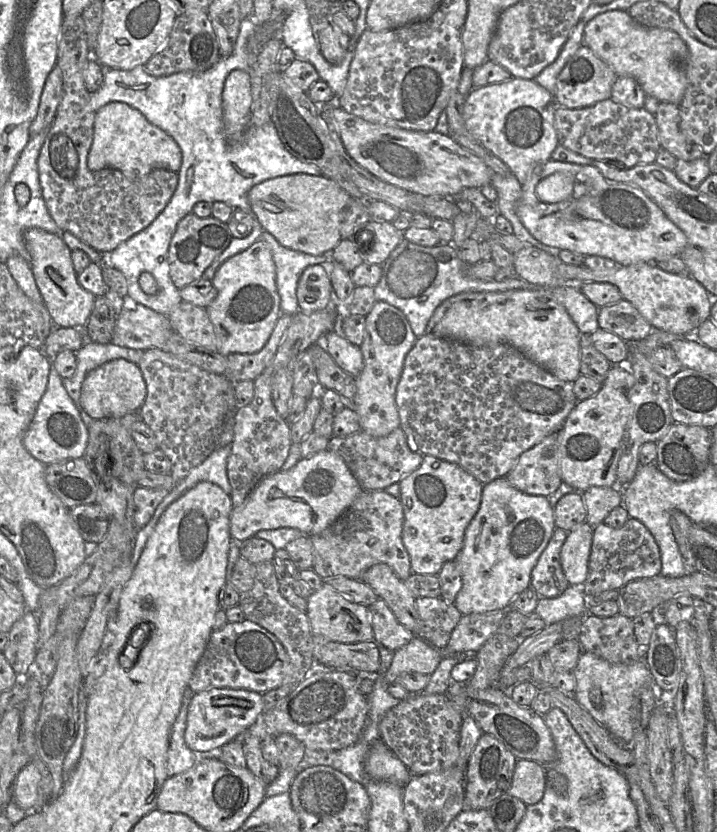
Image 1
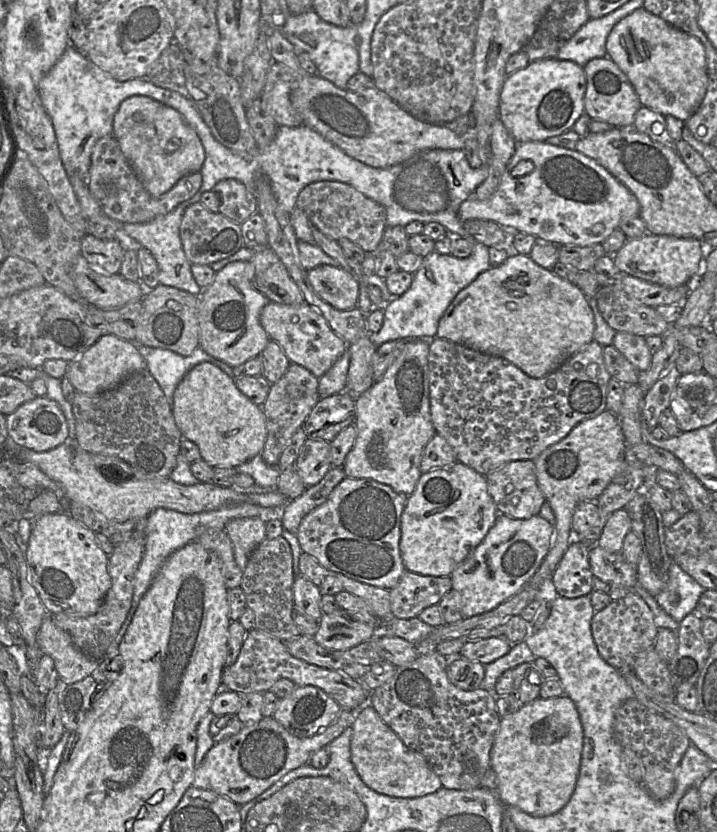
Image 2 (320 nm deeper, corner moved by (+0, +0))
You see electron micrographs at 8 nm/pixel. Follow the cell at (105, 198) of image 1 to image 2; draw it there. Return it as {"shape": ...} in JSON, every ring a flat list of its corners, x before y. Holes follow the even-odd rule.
{"shape":[[113,135,104,136,95,143,87,178,88,189,103,214,121,225,146,223,173,211,179,204,192,198,200,189,201,184,202,175,199,172,190,173,182,177,162,196,157,198,151,196,123,155]]}

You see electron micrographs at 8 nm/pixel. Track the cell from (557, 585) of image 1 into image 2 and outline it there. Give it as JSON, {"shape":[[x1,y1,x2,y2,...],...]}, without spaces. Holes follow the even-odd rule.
{"shape":[[573,539,554,570,551,581,557,595,565,598,590,596,593,591,590,548]]}

